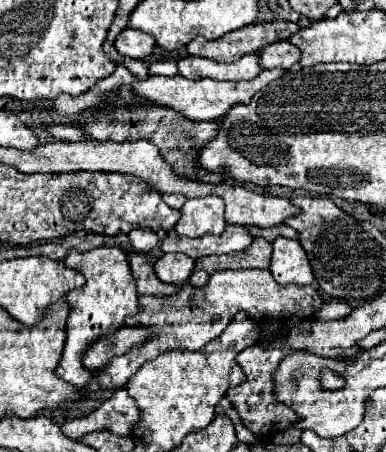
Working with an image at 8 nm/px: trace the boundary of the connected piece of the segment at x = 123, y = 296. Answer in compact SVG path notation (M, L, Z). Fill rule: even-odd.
M117 245L97 247L97 249L91 249L85 253L69 251L69 255L65 257L65 265L83 273L85 285L81 287L81 291L75 291L73 295L69 293L65 297L71 311L69 311L67 329L65 329L67 331L65 349L63 349L63 355L61 355L61 361L59 361L55 373L63 381L75 385L77 389L85 389L91 383L91 379L95 377L95 373L83 365L85 351L99 337L105 337L105 335L119 331L125 323L125 317L135 315L139 311L139 305L137 305L139 295L137 295L135 279L131 275L129 263L127 263L127 253Z

